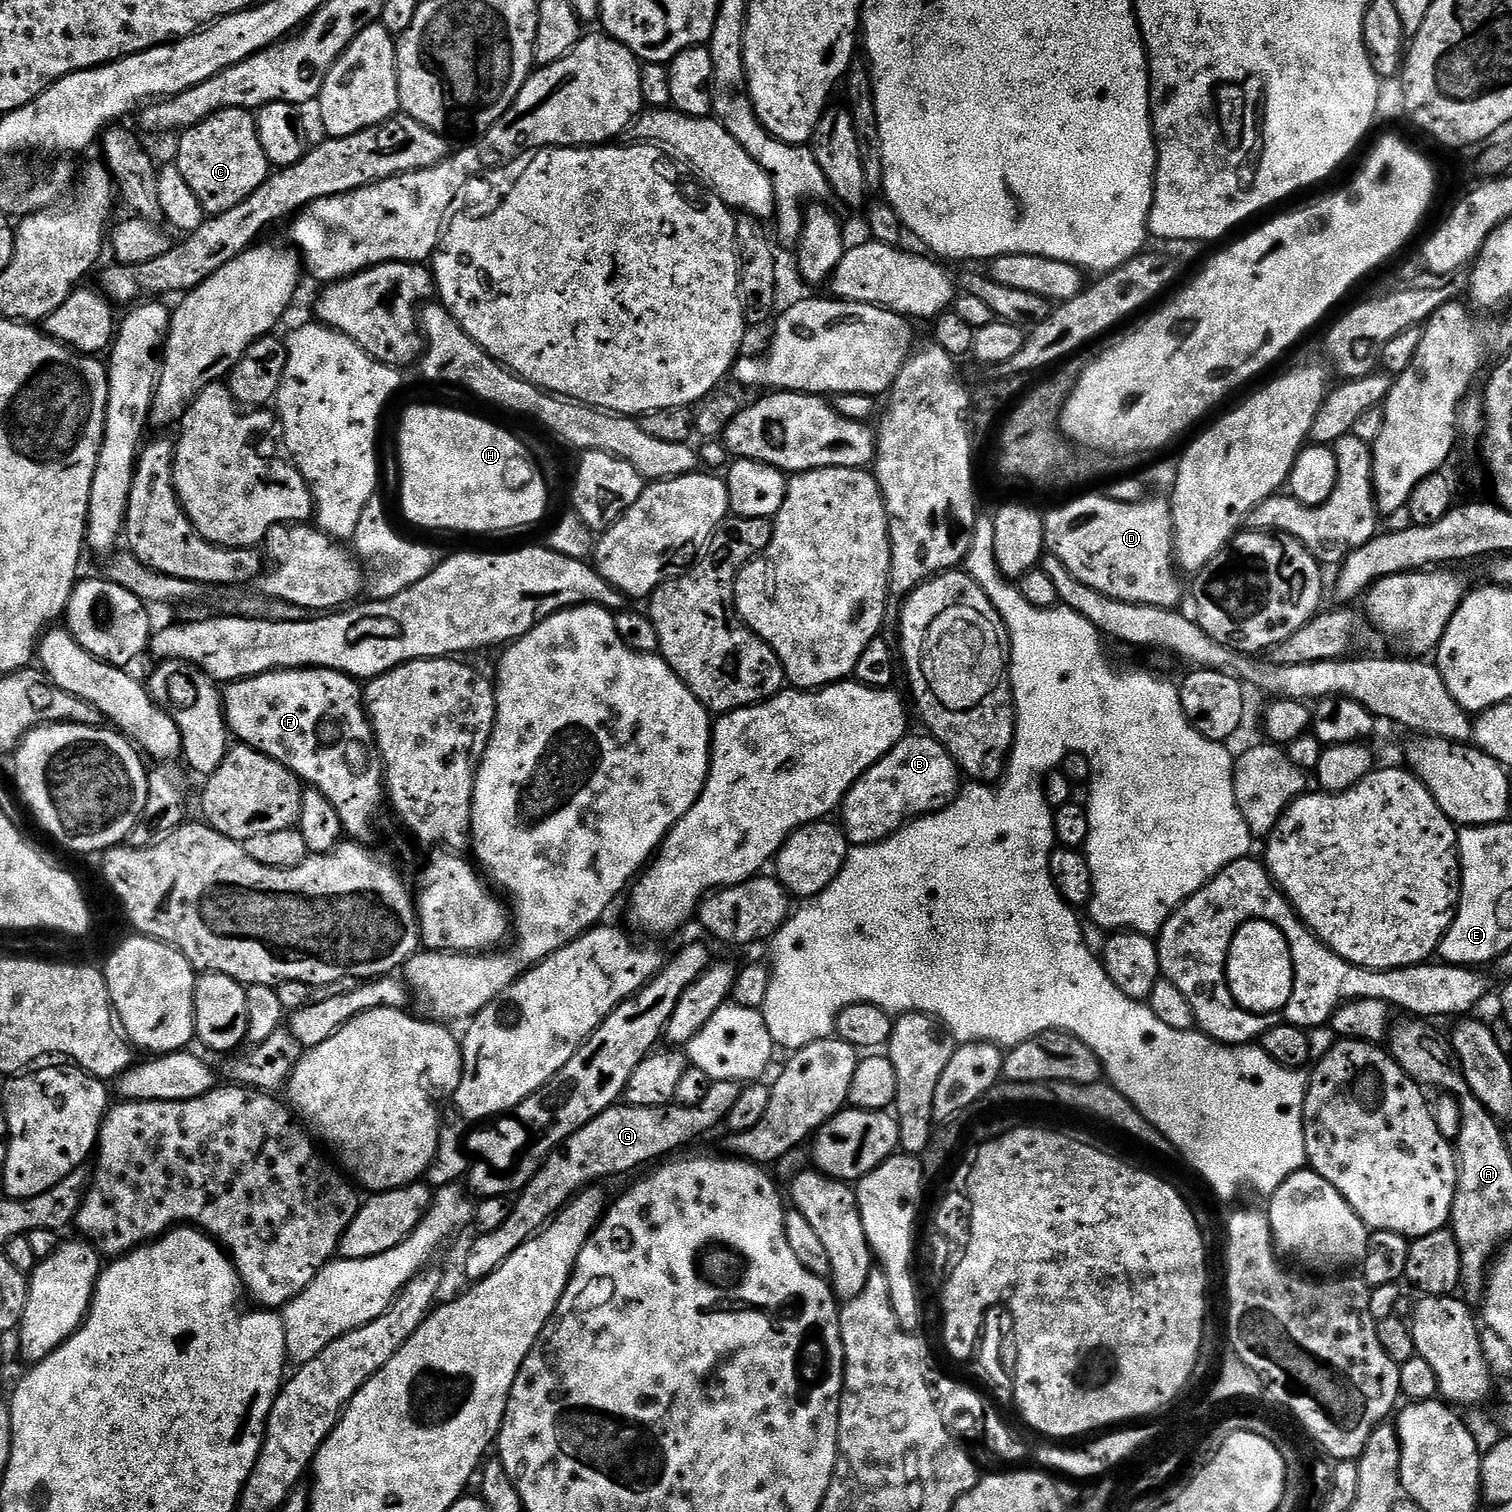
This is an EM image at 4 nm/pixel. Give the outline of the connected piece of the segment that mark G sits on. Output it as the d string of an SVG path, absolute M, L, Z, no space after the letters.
M713 1081L710 1090L706 1090L706 1098L702 1098L702 1102L694 1102L694 1106L682 1106L675 1102L658 1108L613 1106L602 1114L598 1114L590 1122L586 1122L586 1126L579 1128L569 1140L564 1141L549 1155L540 1169L529 1178L528 1185L520 1189L518 1195L511 1201L506 1222L502 1222L498 1230L481 1232L475 1237L477 1240L469 1246L468 1253L464 1256L464 1272L469 1276L469 1281L484 1280L491 1272L498 1270L498 1266L502 1266L502 1262L510 1258L515 1248L532 1239L573 1196L600 1182L603 1176L620 1176L623 1172L634 1171L639 1164L651 1165L661 1158L671 1157L679 1153L676 1152L679 1148L684 1148L691 1140L698 1139L703 1132L708 1132L719 1124L721 1127L727 1121L740 1089L741 1085L734 1081Z

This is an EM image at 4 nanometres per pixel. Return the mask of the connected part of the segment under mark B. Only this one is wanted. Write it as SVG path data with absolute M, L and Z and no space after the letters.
M930 734L912 735L905 735L904 739L897 742L879 762L866 769L858 778L858 782L854 782L852 789L844 796L842 831L847 836L849 845L879 844L903 828L908 821L947 808L956 799L957 791L962 784L962 773L952 761L952 756Z

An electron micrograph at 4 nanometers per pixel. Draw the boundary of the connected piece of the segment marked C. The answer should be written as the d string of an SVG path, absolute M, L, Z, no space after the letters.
M224 108L192 128L183 129L180 138L174 166L182 178L186 178L186 186L194 190L194 198L198 198L202 210L209 217L234 210L234 206L250 198L250 194L254 194L270 174L262 142L258 142L256 117L249 109Z

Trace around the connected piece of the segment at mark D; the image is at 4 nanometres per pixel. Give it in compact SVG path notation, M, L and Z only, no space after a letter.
M1107 495L1100 496L1080 496L1077 500L1072 500L1069 504L1064 504L1061 508L1052 508L1049 512L1043 513L1044 518L1044 546L1051 555L1058 558L1058 562L1062 562L1062 566L1066 566L1066 570L1070 570L1070 574L1074 574L1074 578L1078 578L1078 582L1086 582L1086 586L1090 586L1094 590L1098 590L1107 596L1113 596L1116 600L1122 602L1130 602L1131 604L1145 604L1146 606L1158 606L1159 608L1179 609L1180 599L1185 599L1186 588L1180 585L1182 579L1181 573L1178 571L1176 557L1174 555L1174 541L1172 539L1172 505L1167 499L1151 500L1145 498L1134 502L1133 504L1123 504L1117 500L1108 499Z

